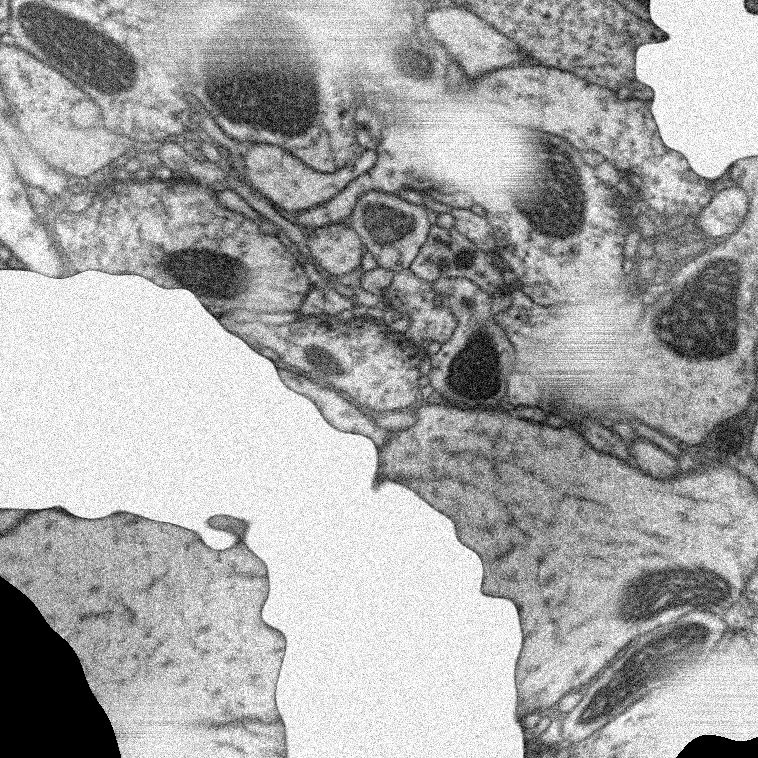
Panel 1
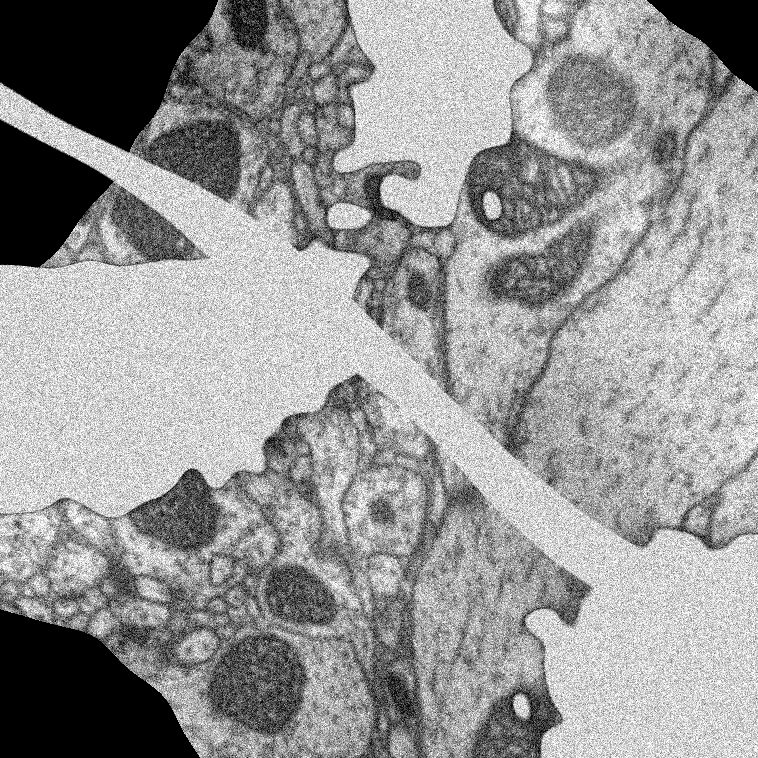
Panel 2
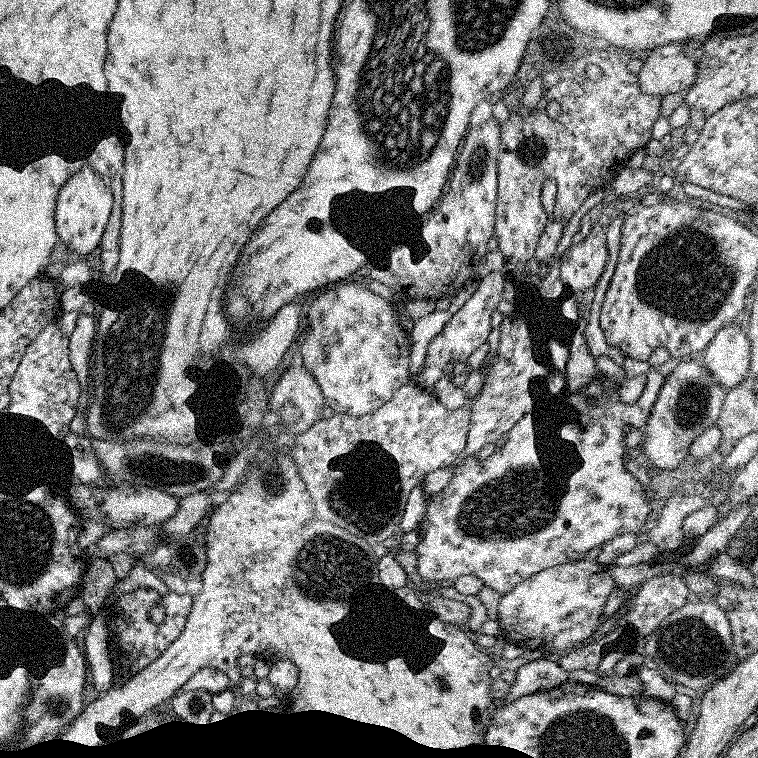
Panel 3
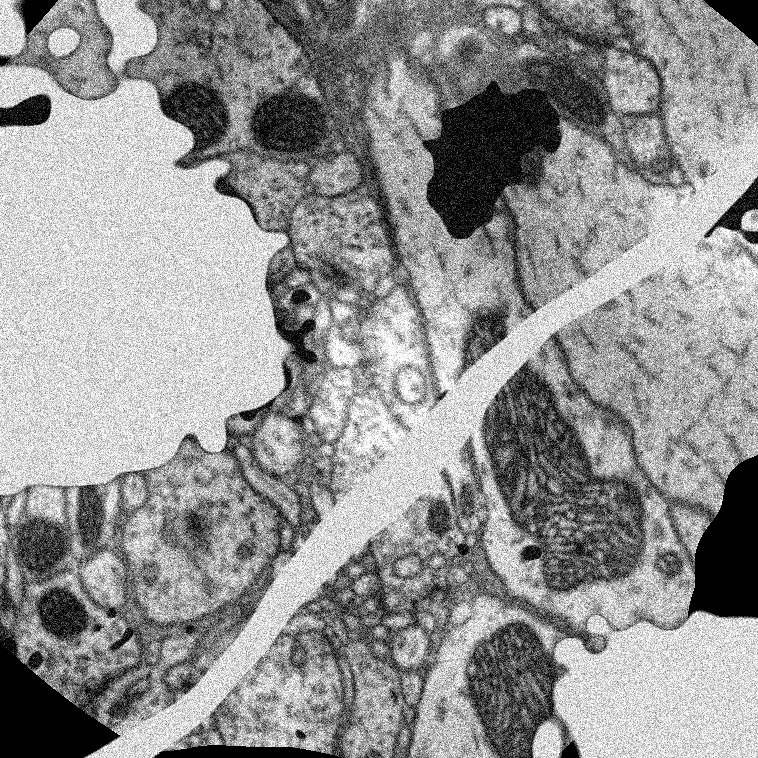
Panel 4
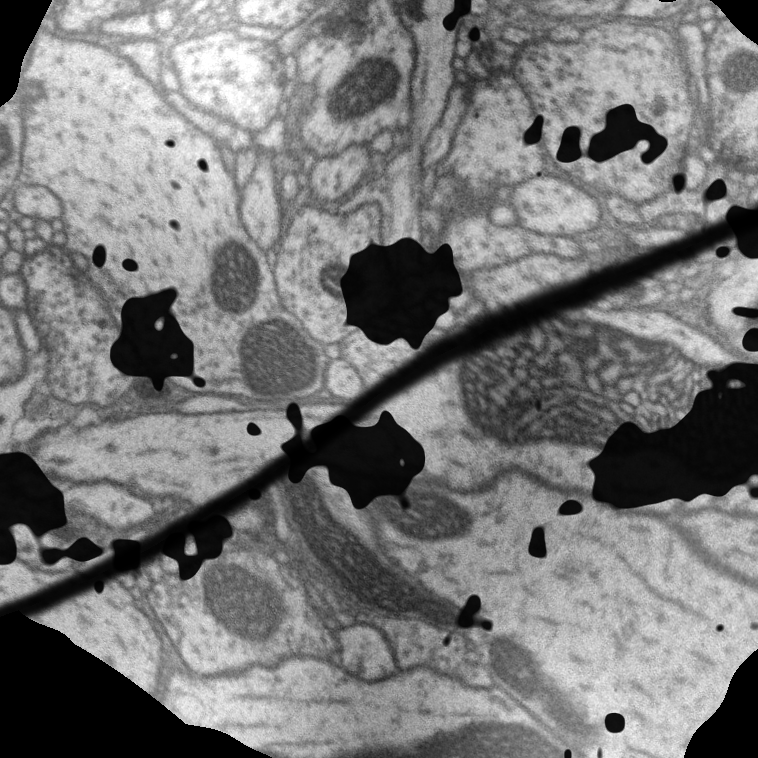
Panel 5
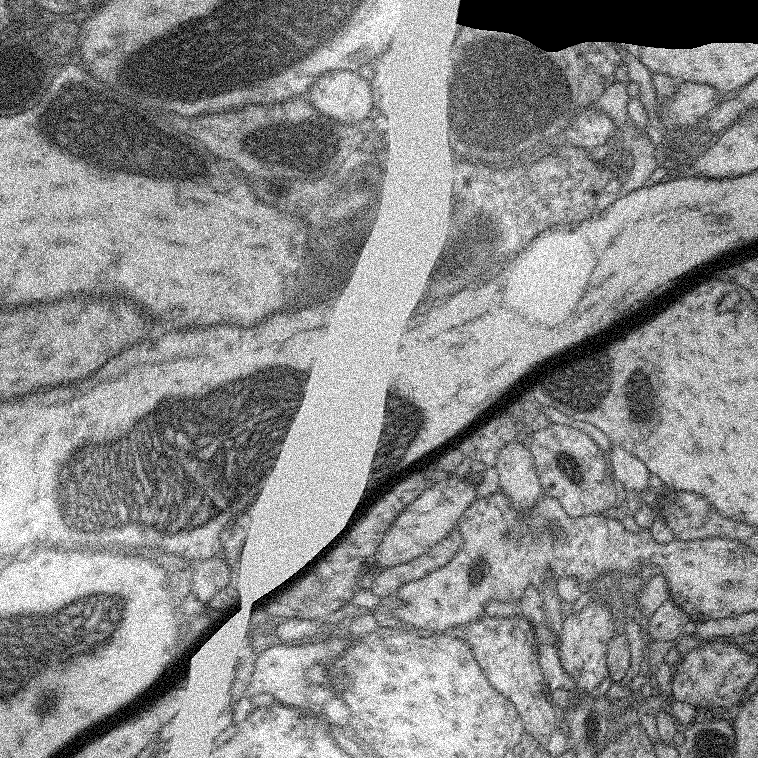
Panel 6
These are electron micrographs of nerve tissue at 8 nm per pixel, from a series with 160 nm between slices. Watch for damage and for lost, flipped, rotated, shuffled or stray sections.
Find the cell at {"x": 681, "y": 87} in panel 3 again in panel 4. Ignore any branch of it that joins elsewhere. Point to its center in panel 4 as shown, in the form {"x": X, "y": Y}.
{"x": 410, "y": 646}

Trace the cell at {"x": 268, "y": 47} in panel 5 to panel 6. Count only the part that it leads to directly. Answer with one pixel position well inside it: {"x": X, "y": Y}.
{"x": 500, "y": 549}

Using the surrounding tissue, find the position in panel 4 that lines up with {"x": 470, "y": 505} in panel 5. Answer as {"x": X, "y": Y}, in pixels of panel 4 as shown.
{"x": 545, "y": 233}

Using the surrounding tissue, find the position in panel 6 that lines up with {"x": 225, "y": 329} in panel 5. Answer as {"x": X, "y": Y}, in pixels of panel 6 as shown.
{"x": 631, "y": 358}

